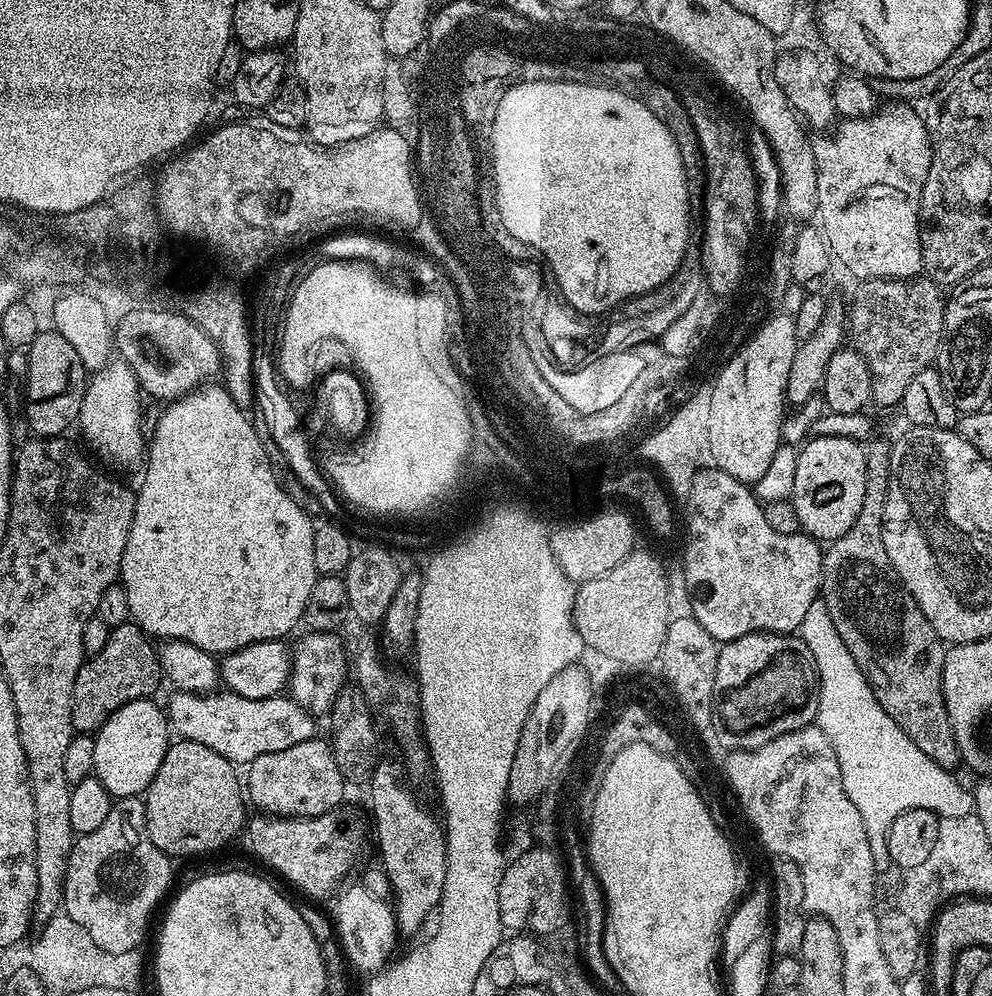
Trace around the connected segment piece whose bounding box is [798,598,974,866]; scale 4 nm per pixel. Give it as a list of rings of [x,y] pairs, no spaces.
[[[818,598],[810,605],[798,631],[800,639],[810,646],[816,667],[821,675],[821,708],[816,720],[818,727],[830,738],[838,766],[842,770],[842,786],[858,806],[862,823],[870,838],[870,854],[874,854],[877,865],[889,863],[887,834],[894,818],[906,810],[925,808],[938,817],[958,818],[973,815],[973,793],[964,789],[955,780],[949,769],[938,766],[899,728],[878,706],[878,698],[870,690],[854,654],[846,650],[842,634],[834,630],[834,621],[826,610],[826,602]]]

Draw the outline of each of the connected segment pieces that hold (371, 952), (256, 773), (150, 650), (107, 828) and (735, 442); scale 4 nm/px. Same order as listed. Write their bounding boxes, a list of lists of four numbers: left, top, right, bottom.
[[334,884,398,974],[246,738,346,816],[72,622,162,734],[62,796,172,956],[711,349,788,486]]

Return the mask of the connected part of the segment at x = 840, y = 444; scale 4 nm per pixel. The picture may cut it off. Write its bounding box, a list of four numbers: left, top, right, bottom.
[791,436,866,542]

